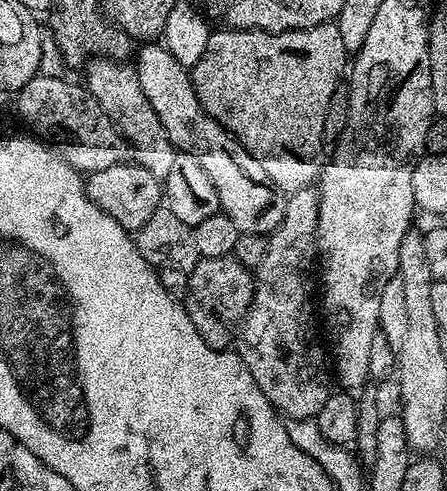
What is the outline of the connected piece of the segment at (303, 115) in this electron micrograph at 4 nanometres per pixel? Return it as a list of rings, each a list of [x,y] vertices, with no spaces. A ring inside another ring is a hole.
[[[338,22],[322,23],[316,27],[310,27],[304,31],[260,31],[258,29],[215,29],[209,37],[209,45],[205,45],[205,53],[197,65],[190,68],[191,83],[199,98],[199,104],[205,109],[209,117],[216,121],[229,132],[232,137],[247,150],[250,155],[261,161],[261,169],[269,173],[269,177],[278,185],[284,193],[292,193],[303,188],[310,188],[318,180],[325,162],[325,113],[329,113],[329,101],[333,93],[341,86],[342,77],[349,67],[349,52],[345,49],[345,41],[341,41]]]

